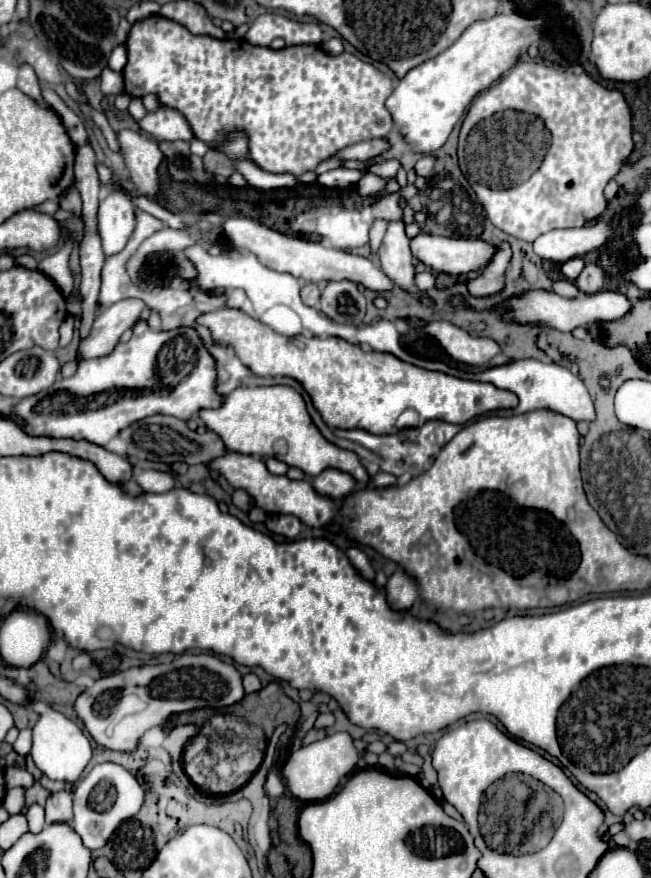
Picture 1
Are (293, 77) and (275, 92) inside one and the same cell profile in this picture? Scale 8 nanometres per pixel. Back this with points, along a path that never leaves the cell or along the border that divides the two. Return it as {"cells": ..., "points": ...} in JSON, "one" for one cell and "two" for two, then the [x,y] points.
{"cells":"one","points":[[284,85]]}

